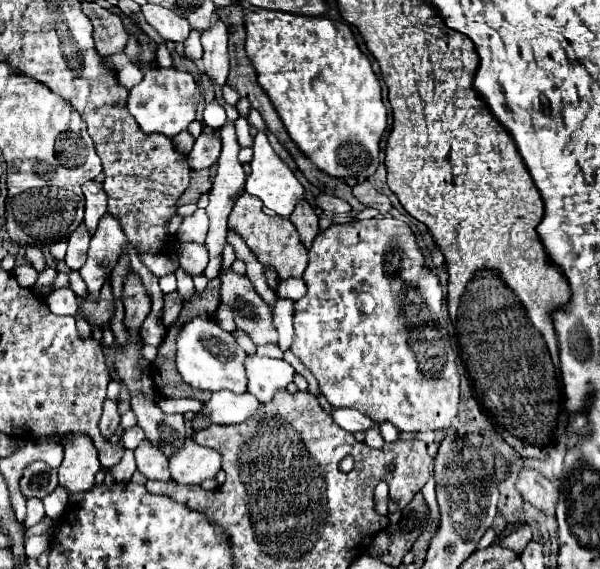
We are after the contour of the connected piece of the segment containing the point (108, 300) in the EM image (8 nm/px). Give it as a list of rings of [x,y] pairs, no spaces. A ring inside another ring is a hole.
[[[108,280],[100,292],[98,302],[92,302],[90,296],[80,300],[80,312],[86,316],[88,322],[94,322],[98,326],[102,326],[104,322],[110,322],[110,318],[112,318],[112,288],[110,288]]]

